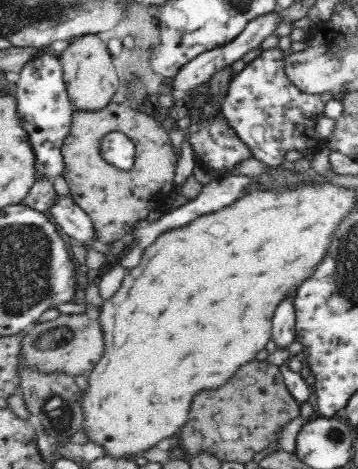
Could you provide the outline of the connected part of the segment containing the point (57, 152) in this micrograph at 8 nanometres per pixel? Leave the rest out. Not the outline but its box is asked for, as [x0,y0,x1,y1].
[16,52,71,183]

